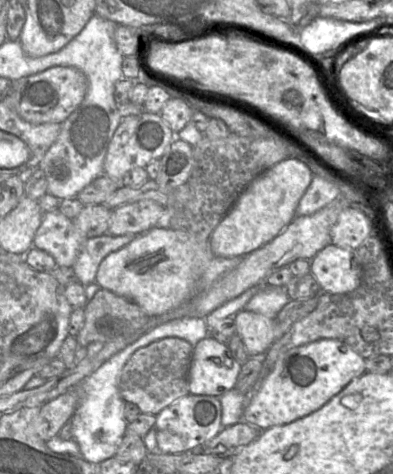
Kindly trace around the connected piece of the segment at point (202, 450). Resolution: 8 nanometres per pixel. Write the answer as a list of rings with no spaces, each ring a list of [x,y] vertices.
[[[240,421],[232,426],[222,428],[214,438],[189,451],[192,454],[230,458],[244,446],[256,440],[262,431],[255,425]]]

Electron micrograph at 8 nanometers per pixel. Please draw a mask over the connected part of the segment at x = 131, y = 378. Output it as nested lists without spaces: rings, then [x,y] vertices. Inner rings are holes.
[[[169,337],[137,350],[119,377],[119,392],[125,402],[137,405],[142,413],[157,416],[180,397],[189,395],[189,371],[194,346],[186,340]]]

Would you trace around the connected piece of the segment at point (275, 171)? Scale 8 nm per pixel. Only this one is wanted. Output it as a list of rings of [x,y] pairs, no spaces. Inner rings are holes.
[[[296,158],[284,159],[257,176],[211,233],[212,254],[225,258],[244,257],[273,240],[296,217],[296,208],[312,178],[309,166]]]

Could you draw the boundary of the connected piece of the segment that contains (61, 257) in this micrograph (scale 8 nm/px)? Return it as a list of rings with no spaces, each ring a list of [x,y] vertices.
[[[55,210],[43,213],[41,224],[34,236],[33,247],[49,253],[57,266],[73,268],[86,240],[72,219]]]

